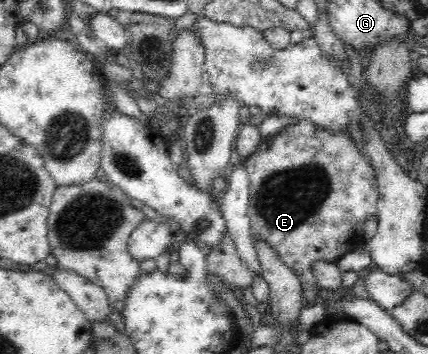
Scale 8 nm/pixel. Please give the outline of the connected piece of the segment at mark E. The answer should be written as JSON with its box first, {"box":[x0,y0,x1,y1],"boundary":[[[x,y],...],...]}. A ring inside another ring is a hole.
{"box":[244,121,379,301],"boundary":[[[299,121],[298,124],[288,124],[283,133],[276,136],[264,137],[263,141],[258,145],[256,152],[252,153],[244,163],[247,175],[249,176],[251,193],[250,204],[247,210],[251,225],[251,234],[252,236],[256,234],[256,236],[264,238],[266,242],[270,242],[270,246],[278,252],[278,256],[280,256],[280,258],[284,260],[284,263],[296,273],[296,276],[301,282],[303,301],[306,301],[308,297],[310,299],[318,299],[318,296],[316,295],[321,295],[323,293],[320,287],[316,288],[316,282],[314,282],[314,278],[312,278],[312,274],[310,274],[310,264],[315,259],[324,259],[335,262],[344,254],[358,249],[365,239],[363,237],[364,232],[362,231],[364,221],[377,213],[379,191],[377,188],[376,173],[374,172],[373,167],[371,167],[371,164],[368,164],[367,158],[367,155],[360,154],[360,150],[352,144],[352,139],[348,138],[348,136],[344,136],[344,134],[328,134],[328,132],[324,132],[323,129],[316,129],[307,121]]]}

